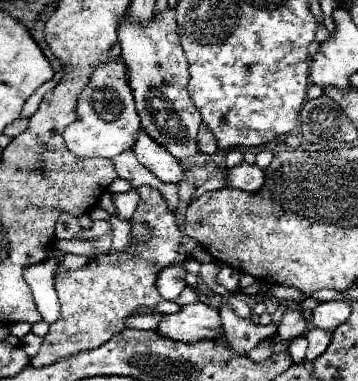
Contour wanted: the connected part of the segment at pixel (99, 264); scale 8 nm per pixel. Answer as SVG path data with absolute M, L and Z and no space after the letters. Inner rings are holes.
M143 185L137 189L137 193L139 203L133 221L149 225L153 237L147 243L137 243L135 239L131 239L125 251L109 251L105 255L93 255L85 267L61 273L57 277L55 289L59 295L61 315L55 323L49 325L49 333L43 337L39 353L31 357L31 365L51 365L61 357L67 357L69 353L73 355L85 349L101 347L115 333L127 327L125 319L135 315L137 309L141 307L153 309L161 303L155 279L161 269L165 269L179 257L183 233L157 189Z

